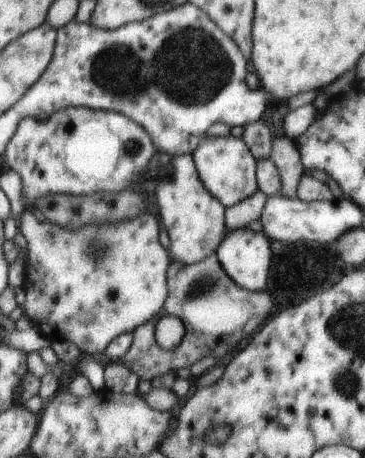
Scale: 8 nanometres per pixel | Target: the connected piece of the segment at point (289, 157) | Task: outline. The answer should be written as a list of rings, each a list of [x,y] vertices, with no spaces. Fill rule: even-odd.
[[[286,135],[274,138],[270,158],[280,173],[281,194],[290,198],[297,196],[297,184],[305,172],[295,144],[296,141]]]

